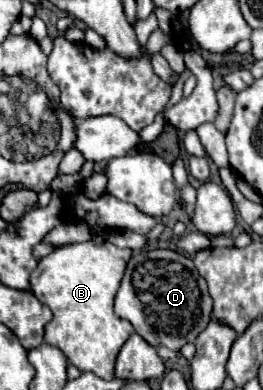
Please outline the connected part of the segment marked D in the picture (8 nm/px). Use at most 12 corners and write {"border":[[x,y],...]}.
{"border":[[134,252],[114,312],[180,352],[212,320],[190,258]]}

